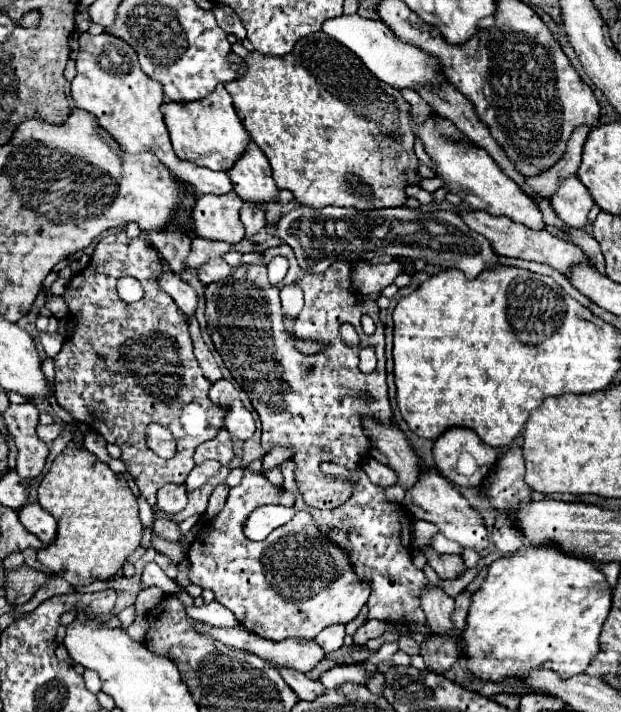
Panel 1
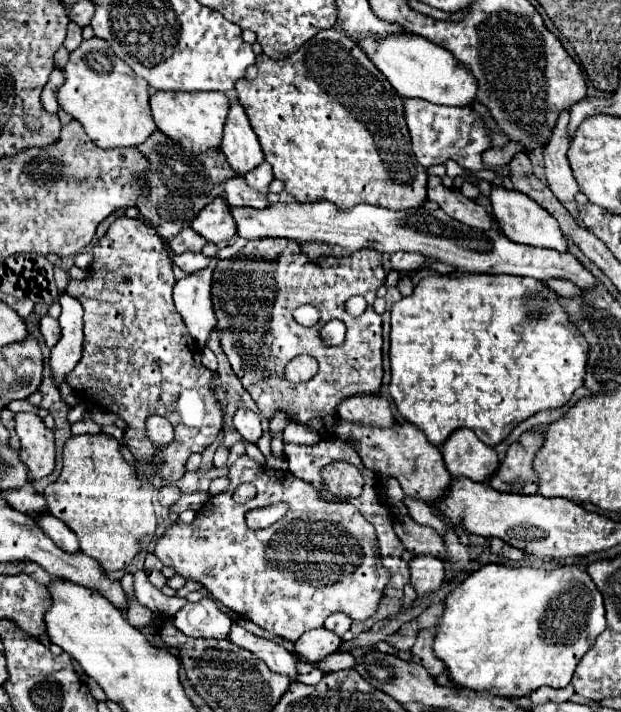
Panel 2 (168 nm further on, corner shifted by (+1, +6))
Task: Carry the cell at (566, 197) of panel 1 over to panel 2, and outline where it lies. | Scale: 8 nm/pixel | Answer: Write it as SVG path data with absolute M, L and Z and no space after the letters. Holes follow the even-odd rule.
M571 109L561 111L561 115L559 115L559 119L557 119L557 123L555 123L555 133L551 135L547 147L543 147L543 159L545 159L545 175L547 175L547 183L549 183L549 189L555 193L555 197L557 197L561 203L573 201L575 193L579 191L579 185L575 183L573 171L571 171L569 163L567 163L567 149L569 149L569 139L571 139L571 137L569 137L569 131L567 131L567 127L569 127L569 113L571 113Z

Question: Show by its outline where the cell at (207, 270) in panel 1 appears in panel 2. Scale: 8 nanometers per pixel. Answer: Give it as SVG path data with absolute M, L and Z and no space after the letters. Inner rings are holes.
M191 251L173 257L173 265L181 267L185 273L195 273L195 271L203 269L209 261L211 261L211 259L205 257L203 253L191 253Z

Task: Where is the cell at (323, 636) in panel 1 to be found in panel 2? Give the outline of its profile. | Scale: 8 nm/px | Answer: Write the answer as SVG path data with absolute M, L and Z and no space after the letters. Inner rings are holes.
M335 613L335 615L329 615L325 619L325 629L337 633L337 635L345 635L351 627L351 617L349 615L343 615L343 613Z

